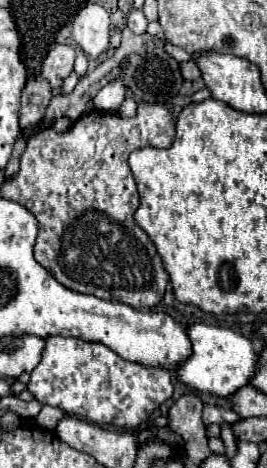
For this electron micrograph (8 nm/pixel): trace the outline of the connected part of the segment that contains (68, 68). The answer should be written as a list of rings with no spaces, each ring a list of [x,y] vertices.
[[[56,45],[44,59],[42,63],[42,71],[40,77],[44,77],[52,89],[60,87],[64,83],[64,79],[72,73],[74,67],[74,59],[76,59],[76,51],[70,45]]]

